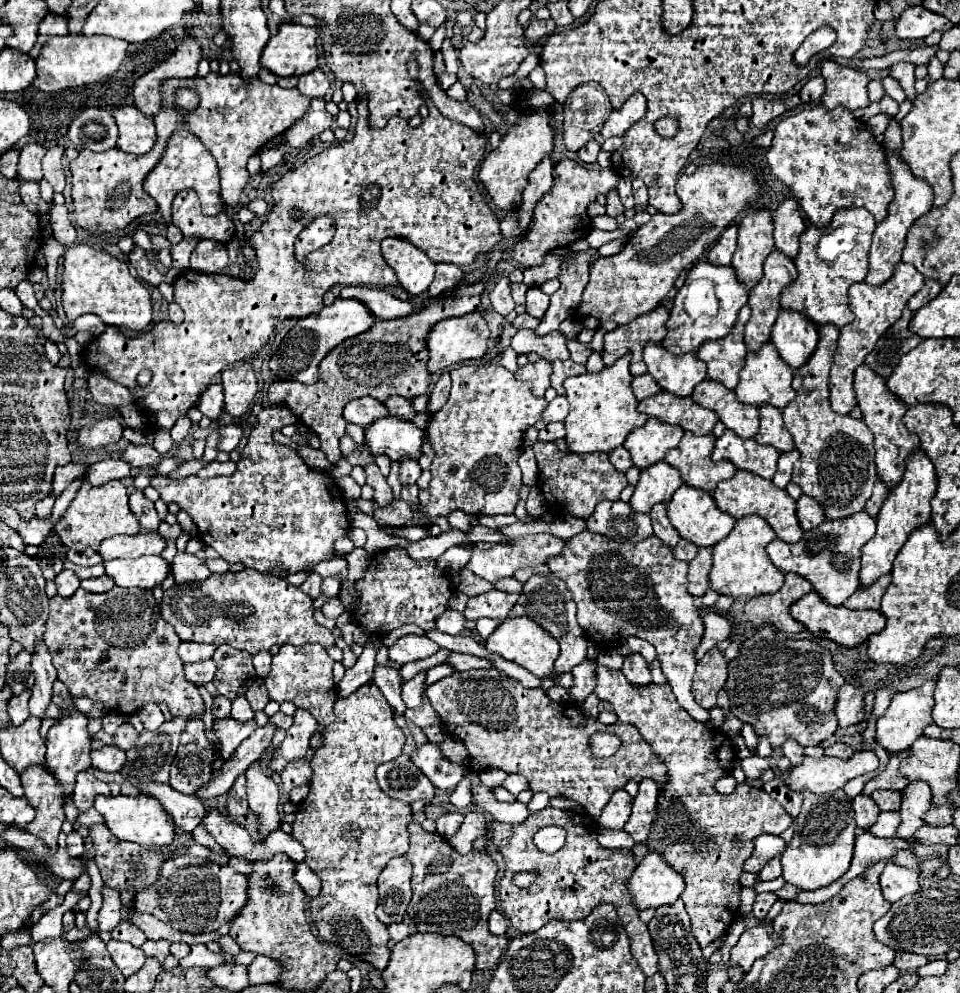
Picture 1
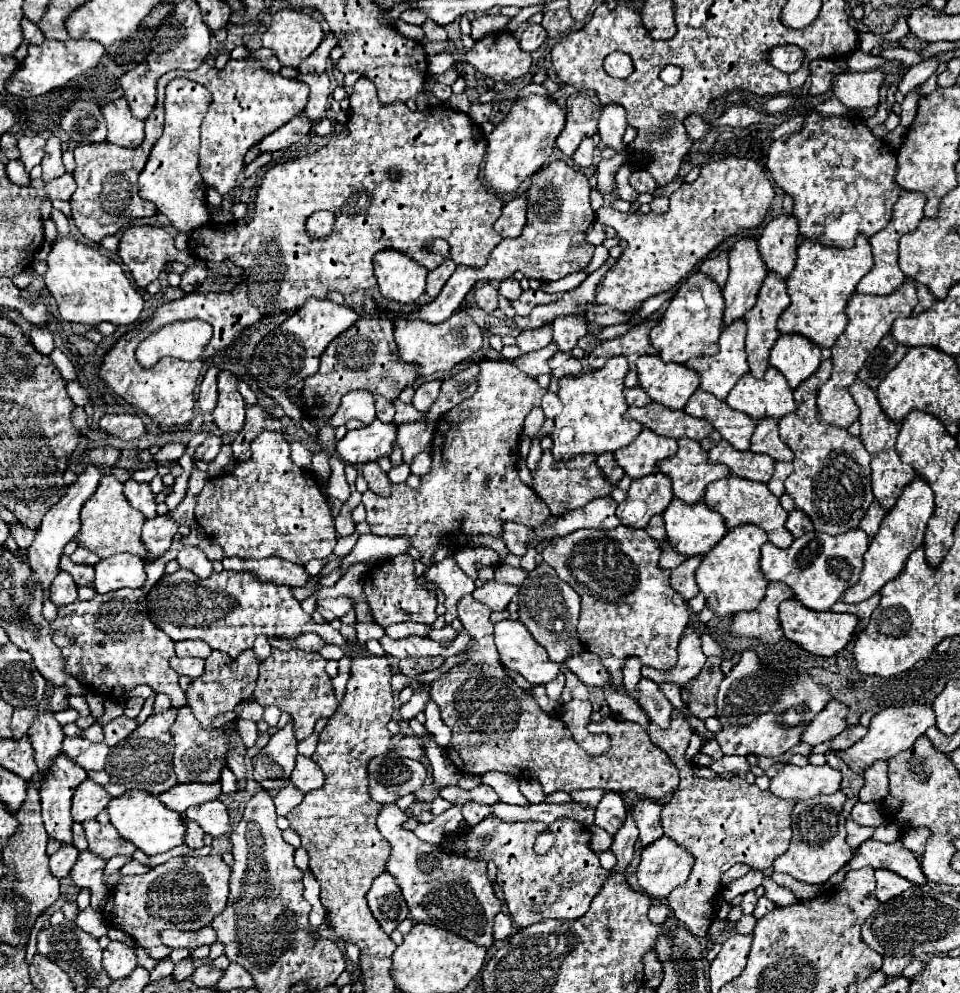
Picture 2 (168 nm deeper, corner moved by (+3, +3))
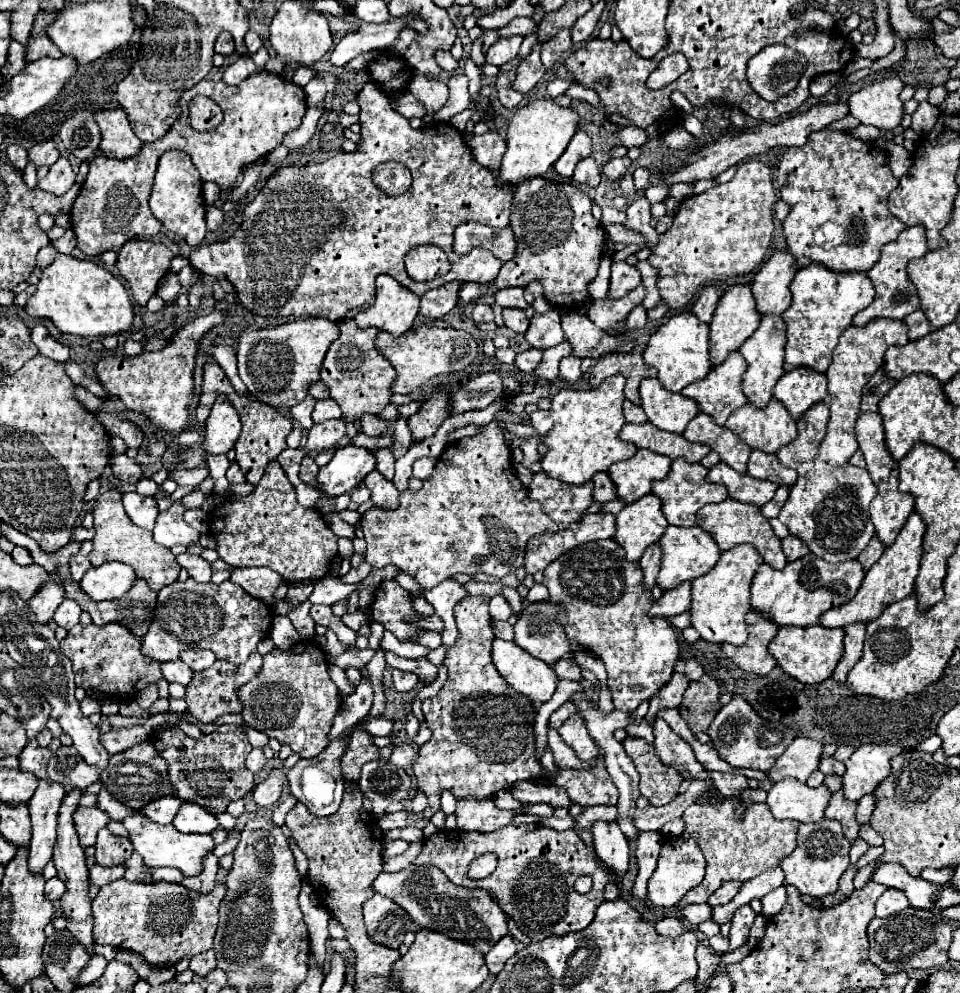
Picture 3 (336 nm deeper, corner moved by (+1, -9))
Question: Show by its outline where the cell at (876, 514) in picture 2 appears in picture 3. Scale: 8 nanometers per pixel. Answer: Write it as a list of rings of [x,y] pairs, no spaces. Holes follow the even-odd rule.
[[[874,537],[872,541],[870,541],[870,545],[858,555],[858,561],[860,561],[860,565],[862,565],[862,569],[864,571],[868,571],[878,559],[880,559],[880,555],[884,553],[884,545],[878,541],[878,537]]]

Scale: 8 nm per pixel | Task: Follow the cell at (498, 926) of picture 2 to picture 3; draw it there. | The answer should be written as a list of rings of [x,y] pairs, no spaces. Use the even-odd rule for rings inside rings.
[[[504,937],[504,939],[500,939],[500,941],[486,953],[486,965],[488,965],[488,971],[490,971],[492,975],[498,975],[498,973],[504,969],[506,961],[508,961],[512,955],[516,955],[514,939],[512,939],[512,937]]]

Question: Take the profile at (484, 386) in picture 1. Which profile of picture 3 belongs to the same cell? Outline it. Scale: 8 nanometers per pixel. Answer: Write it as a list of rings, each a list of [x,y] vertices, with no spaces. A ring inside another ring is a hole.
[[[494,423],[486,425],[484,431],[476,437],[452,441],[440,455],[436,469],[424,481],[422,489],[408,489],[400,493],[398,509],[380,511],[378,507],[372,507],[362,515],[362,533],[368,543],[366,561],[374,569],[394,565],[400,571],[412,575],[422,585],[422,589],[432,589],[456,573],[488,573],[498,579],[514,573],[518,567],[524,567],[524,547],[528,539],[546,531],[558,531],[558,527],[542,511],[540,503],[528,499],[526,487],[514,475],[510,445],[504,441],[502,429]]]

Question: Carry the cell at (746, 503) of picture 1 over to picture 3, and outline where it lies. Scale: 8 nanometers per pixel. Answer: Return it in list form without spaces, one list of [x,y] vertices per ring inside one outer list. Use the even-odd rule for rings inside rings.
[[[726,499],[726,501],[716,503],[716,505],[704,505],[704,509],[698,511],[696,521],[698,521],[696,523],[698,527],[702,527],[706,533],[712,535],[712,539],[716,541],[720,551],[728,551],[734,545],[748,543],[748,545],[756,547],[756,551],[762,555],[764,563],[768,563],[770,567],[774,567],[774,569],[784,569],[786,567],[786,557],[782,553],[780,539],[774,535],[768,519],[762,517],[758,507],[746,505],[746,503],[740,503],[740,501],[734,501],[734,499]]]

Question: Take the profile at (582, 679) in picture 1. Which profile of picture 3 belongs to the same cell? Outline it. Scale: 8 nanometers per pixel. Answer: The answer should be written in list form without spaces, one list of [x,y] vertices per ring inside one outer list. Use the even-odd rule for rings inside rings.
[[[566,701],[560,709],[556,709],[552,715],[550,715],[550,719],[548,719],[548,727],[552,727],[552,729],[558,729],[572,713],[576,713],[576,705],[572,705],[572,701]]]

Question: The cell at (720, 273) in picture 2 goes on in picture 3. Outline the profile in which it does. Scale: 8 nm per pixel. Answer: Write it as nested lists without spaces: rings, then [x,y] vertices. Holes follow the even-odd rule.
[[[704,287],[704,291],[700,291],[696,303],[692,305],[692,313],[694,313],[700,321],[710,323],[716,305],[718,305],[718,289],[716,289],[716,287]]]

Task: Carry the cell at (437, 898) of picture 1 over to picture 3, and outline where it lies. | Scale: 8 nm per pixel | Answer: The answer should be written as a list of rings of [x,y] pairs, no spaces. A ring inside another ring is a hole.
[[[410,865],[398,873],[380,873],[372,885],[376,893],[392,899],[402,909],[406,909],[420,927],[434,929],[454,939],[462,939],[480,953],[488,953],[496,945],[496,941],[508,935],[508,917],[488,897],[488,893],[450,883],[438,867]]]

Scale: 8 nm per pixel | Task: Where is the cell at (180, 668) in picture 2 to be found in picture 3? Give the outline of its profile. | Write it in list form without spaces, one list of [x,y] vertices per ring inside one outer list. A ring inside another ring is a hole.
[[[180,659],[172,661],[172,663],[164,663],[160,669],[162,669],[162,675],[168,683],[176,681],[176,683],[188,685],[192,681],[192,669],[188,669]]]

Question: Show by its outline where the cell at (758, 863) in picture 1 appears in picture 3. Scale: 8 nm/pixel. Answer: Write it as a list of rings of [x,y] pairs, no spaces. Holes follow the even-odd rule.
[[[728,881],[728,883],[724,883],[718,891],[714,891],[714,893],[708,897],[708,903],[710,903],[712,907],[730,903],[730,901],[734,899],[734,895],[738,893],[738,889],[740,889],[740,883],[738,883],[738,881]]]

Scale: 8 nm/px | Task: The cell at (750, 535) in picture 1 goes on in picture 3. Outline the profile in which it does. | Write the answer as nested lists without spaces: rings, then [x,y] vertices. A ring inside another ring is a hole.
[[[736,545],[720,555],[712,571],[692,581],[692,605],[688,613],[692,627],[700,633],[700,639],[720,645],[746,643],[748,625],[744,623],[744,617],[750,611],[750,583],[762,563],[764,561],[760,559],[760,553],[756,553],[756,549],[752,549],[750,545]]]

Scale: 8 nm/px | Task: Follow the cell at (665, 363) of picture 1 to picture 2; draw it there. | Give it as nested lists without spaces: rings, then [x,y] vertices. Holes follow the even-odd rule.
[[[646,355],[636,361],[640,385],[652,397],[672,409],[682,409],[698,389],[698,373],[682,363],[666,363],[658,355]]]

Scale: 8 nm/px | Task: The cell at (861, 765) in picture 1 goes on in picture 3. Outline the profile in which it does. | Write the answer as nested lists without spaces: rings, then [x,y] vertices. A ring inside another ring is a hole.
[[[782,779],[774,783],[766,799],[774,819],[794,819],[800,823],[820,821],[828,803],[830,791],[824,785],[812,789],[806,783],[798,783],[796,779]]]

